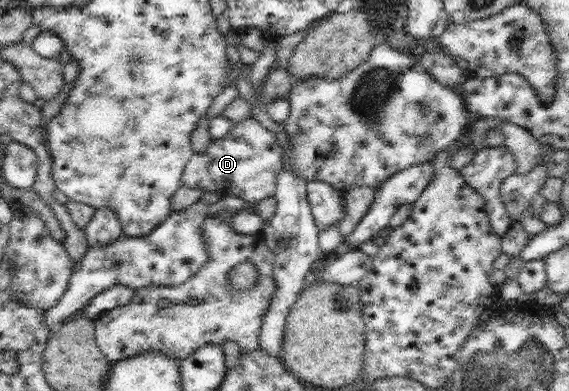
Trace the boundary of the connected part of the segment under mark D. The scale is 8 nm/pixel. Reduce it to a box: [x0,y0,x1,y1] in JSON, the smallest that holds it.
[182,118,283,210]

